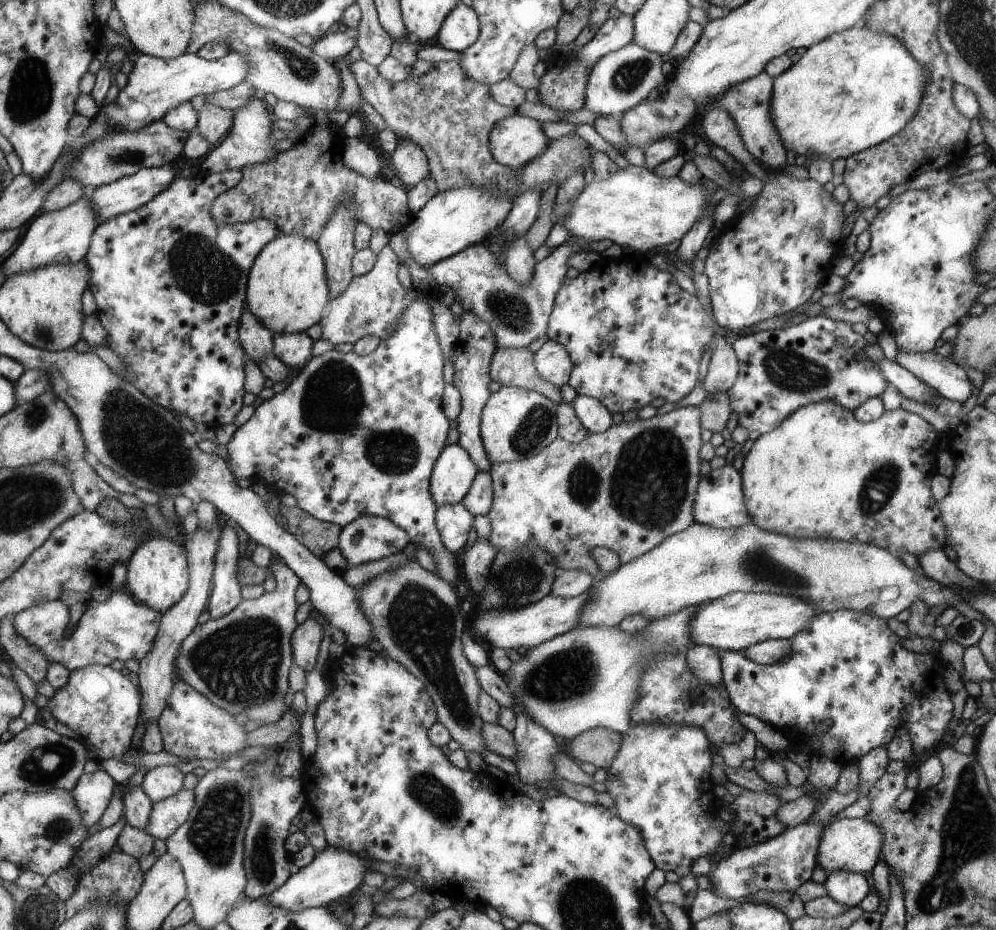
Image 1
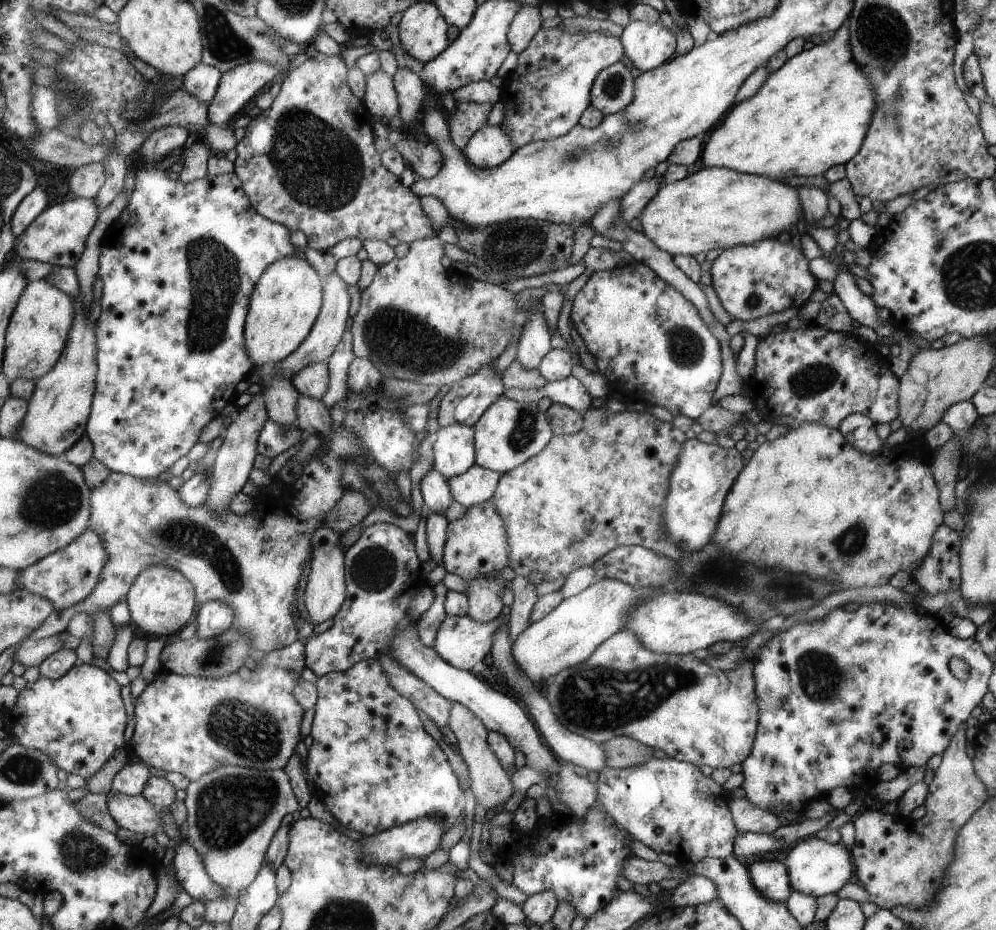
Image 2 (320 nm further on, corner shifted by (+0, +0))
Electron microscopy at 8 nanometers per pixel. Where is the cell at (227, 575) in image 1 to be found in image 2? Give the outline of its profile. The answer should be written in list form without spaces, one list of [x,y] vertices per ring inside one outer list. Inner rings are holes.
[[[209,601],[199,606],[194,622],[197,625],[195,634],[210,639],[221,636],[234,626],[234,608],[221,601]]]

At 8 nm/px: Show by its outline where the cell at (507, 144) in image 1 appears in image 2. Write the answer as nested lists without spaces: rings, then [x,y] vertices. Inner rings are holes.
[[[485,125],[469,139],[462,150],[477,168],[490,169],[503,164],[517,150],[512,137],[499,125]]]

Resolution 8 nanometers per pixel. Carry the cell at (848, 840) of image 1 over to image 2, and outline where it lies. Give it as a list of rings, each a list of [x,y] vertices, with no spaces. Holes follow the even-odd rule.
[[[814,836],[805,837],[796,841],[785,858],[790,890],[812,896],[814,899],[827,893],[836,893],[855,877],[851,852],[848,852],[841,842],[831,844]]]

